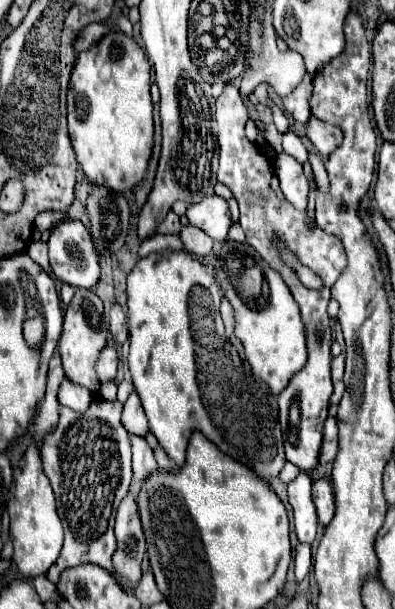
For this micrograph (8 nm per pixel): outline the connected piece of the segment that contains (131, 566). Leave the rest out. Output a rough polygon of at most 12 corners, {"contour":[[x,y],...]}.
{"contour":[[129,493],[115,521],[115,575],[135,593],[145,537],[137,493]]}

